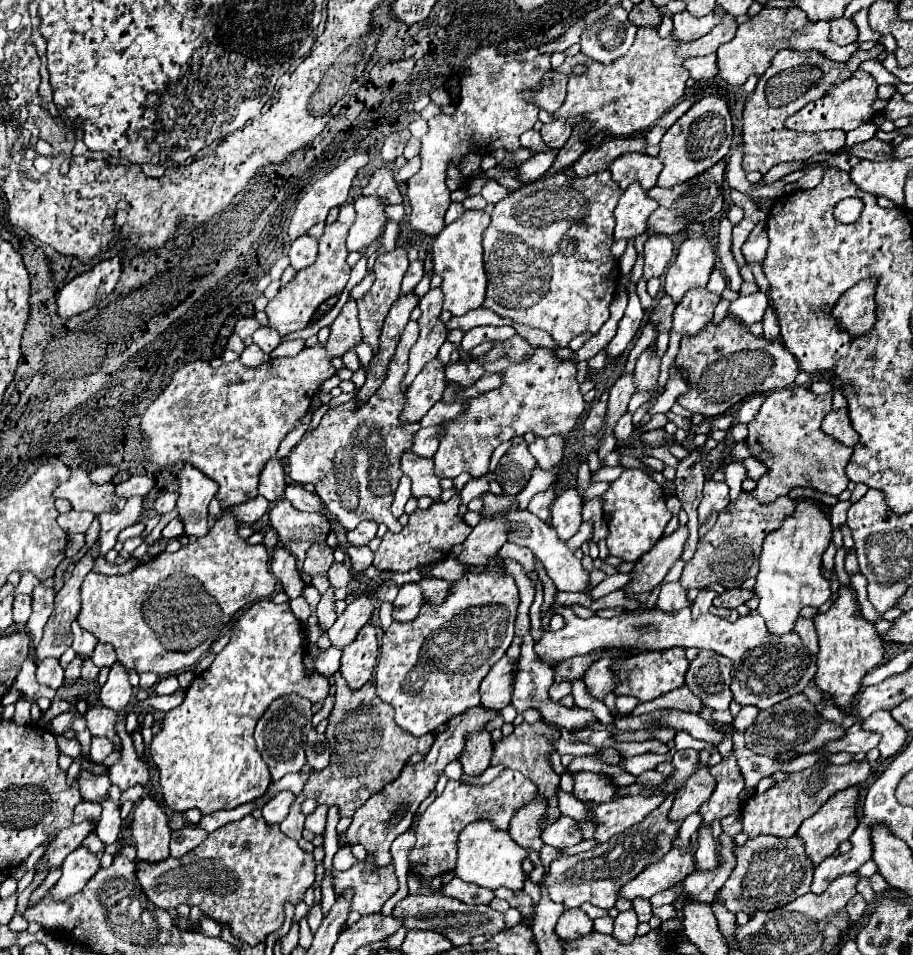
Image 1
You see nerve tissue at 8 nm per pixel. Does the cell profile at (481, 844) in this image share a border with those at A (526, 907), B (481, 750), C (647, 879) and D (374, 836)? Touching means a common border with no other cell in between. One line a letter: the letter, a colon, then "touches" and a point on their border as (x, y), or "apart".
A: touches (509, 888)
B: apart
C: apart
D: apart

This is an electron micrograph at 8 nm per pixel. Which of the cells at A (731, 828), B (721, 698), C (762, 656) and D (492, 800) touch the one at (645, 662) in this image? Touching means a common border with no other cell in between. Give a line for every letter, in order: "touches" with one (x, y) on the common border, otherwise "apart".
A: apart
B: touches (685, 672)
C: touches (660, 650)
D: apart

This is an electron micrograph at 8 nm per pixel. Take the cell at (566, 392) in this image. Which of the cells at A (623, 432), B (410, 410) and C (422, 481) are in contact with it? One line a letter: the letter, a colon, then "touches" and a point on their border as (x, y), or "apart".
A: apart
B: touches (443, 390)
C: touches (434, 469)

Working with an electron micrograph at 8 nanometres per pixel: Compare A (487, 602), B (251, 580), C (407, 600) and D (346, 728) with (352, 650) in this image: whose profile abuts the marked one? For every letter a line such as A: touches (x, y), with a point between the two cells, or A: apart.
A: touches (377, 660)
B: apart
C: apart
D: touches (350, 686)

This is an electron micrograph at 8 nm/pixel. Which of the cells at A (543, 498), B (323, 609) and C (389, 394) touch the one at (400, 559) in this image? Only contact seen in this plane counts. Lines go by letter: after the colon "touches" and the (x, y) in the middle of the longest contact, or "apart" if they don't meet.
A: apart
B: apart
C: touches (396, 532)

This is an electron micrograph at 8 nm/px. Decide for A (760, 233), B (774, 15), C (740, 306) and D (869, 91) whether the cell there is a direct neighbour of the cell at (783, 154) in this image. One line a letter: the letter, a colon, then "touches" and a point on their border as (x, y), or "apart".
A: apart
B: touches (809, 50)
C: apart
D: touches (811, 102)

